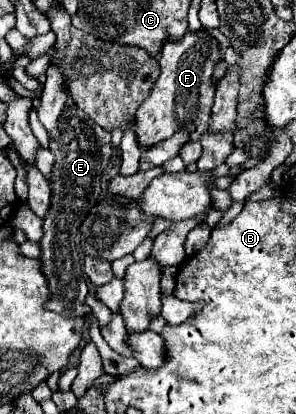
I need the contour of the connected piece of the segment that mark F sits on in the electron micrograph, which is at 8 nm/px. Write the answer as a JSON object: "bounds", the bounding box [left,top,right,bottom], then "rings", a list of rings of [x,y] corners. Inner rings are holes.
{"bounds":[136,30,222,148],"rings":[[[206,30],[186,32],[186,36],[182,36],[178,42],[166,40],[160,52],[162,74],[136,114],[136,136],[142,148],[148,148],[176,134],[180,128],[188,130],[190,140],[200,140],[200,136],[210,126],[216,92],[216,80],[212,78],[212,74],[220,60],[222,52],[218,50],[218,40]]]}

